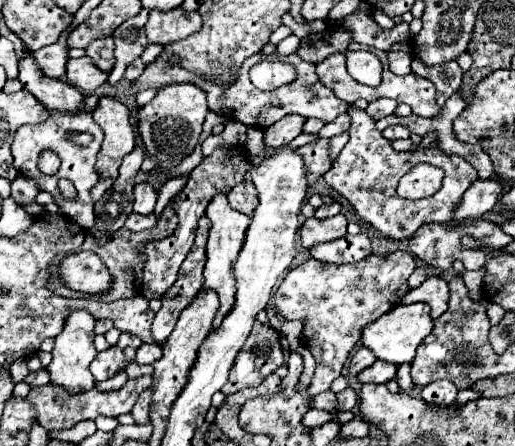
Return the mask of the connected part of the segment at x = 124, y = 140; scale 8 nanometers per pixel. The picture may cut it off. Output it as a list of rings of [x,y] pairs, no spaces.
[[[101,96],[99,102],[97,102],[97,108],[93,110],[93,120],[103,128],[105,132],[105,140],[103,140],[103,146],[99,150],[99,156],[97,156],[97,164],[95,164],[95,170],[99,174],[99,182],[93,186],[91,190],[91,198],[93,202],[97,202],[111,186],[113,186],[113,180],[117,178],[117,170],[121,166],[121,160],[125,154],[129,154],[135,146],[135,134],[133,134],[133,128],[129,124],[129,108],[113,98],[113,96]]]

